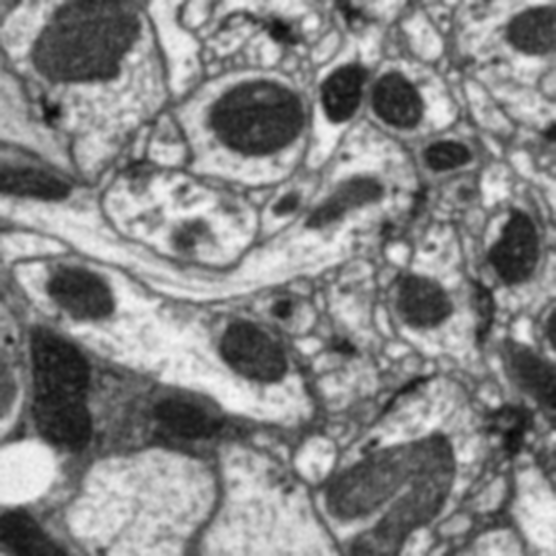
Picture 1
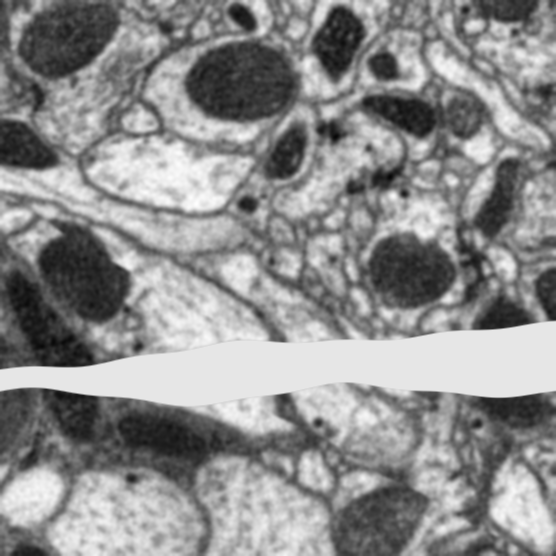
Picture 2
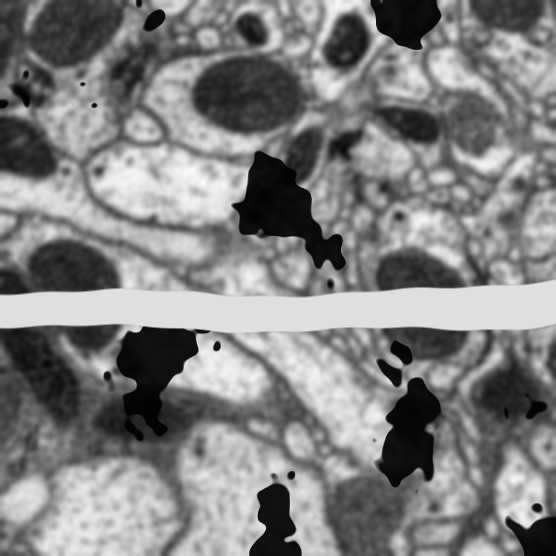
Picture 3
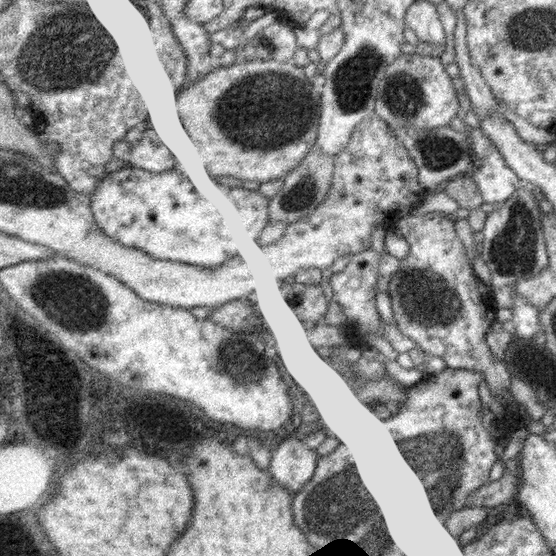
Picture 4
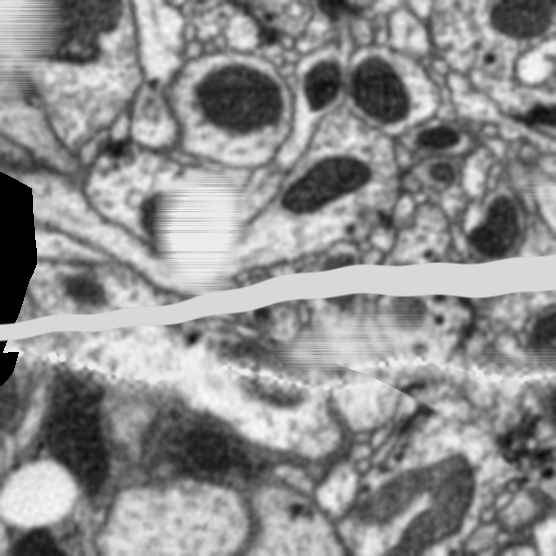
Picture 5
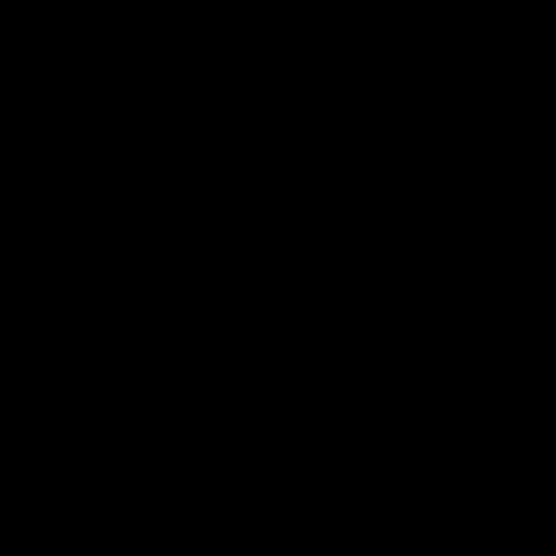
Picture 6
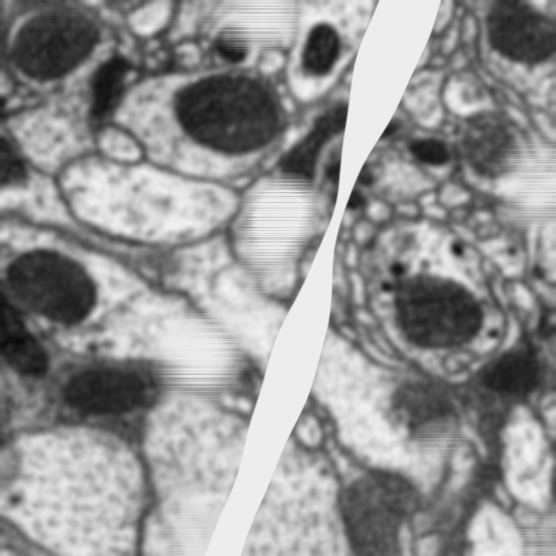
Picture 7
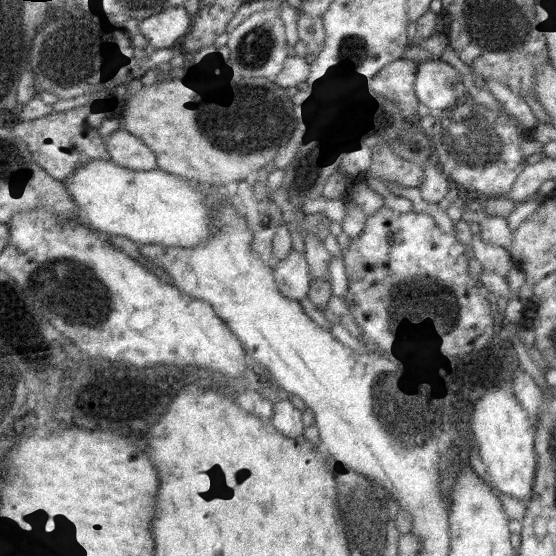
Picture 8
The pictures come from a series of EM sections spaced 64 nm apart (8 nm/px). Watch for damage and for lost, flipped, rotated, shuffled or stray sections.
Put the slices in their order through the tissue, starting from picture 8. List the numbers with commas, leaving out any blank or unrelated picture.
8, 7, 3, 2, 4, 1, 5

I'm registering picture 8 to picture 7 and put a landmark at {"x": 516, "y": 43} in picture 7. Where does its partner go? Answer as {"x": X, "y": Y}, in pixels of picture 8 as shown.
{"x": 494, "y": 35}

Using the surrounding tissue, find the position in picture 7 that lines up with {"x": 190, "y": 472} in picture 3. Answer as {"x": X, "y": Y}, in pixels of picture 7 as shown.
{"x": 168, "y": 449}

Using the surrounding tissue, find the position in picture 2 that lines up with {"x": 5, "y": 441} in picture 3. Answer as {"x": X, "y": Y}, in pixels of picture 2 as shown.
{"x": 14, "y": 438}

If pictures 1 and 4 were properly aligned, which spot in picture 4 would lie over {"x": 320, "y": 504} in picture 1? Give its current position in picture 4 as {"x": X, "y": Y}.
{"x": 299, "y": 517}

